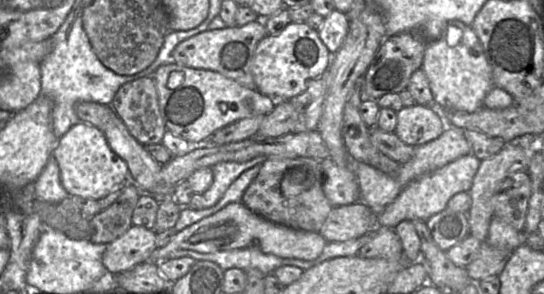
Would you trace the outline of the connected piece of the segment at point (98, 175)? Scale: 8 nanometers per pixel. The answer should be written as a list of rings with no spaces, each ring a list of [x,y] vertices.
[[[78,122],[59,138],[52,156],[60,169],[60,181],[69,196],[99,200],[129,182],[127,163],[114,153],[104,133],[93,125]]]

